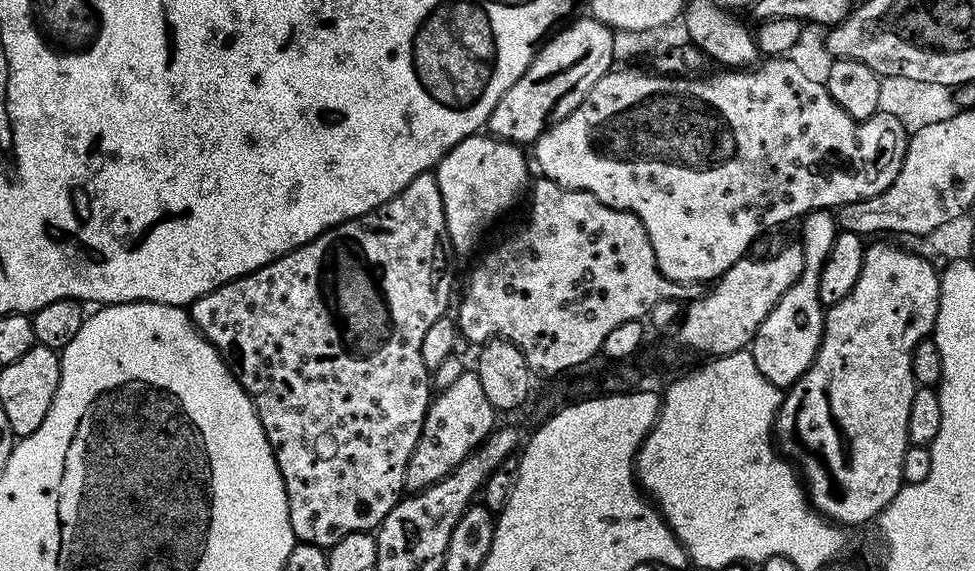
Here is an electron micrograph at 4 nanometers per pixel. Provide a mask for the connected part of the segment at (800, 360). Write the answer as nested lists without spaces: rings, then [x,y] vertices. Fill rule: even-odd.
[[[800,279],[797,284],[790,286],[790,290],[786,290],[786,294],[782,294],[782,298],[778,298],[774,310],[770,310],[762,326],[758,326],[756,337],[750,345],[754,363],[771,384],[784,390],[802,378],[816,357],[824,333],[825,315],[825,305],[820,303],[820,295],[811,279]]]

